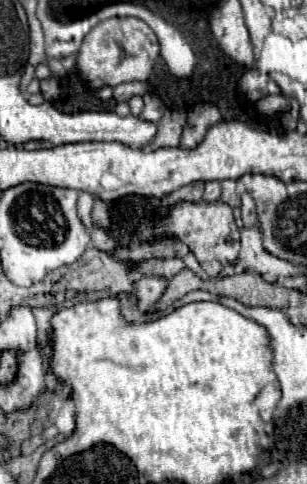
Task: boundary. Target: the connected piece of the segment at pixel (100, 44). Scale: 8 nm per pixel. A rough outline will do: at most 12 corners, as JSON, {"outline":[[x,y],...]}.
{"outline":[[109,18],[85,36],[91,88],[147,80],[159,42],[143,20]]}

